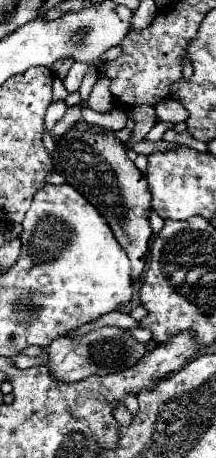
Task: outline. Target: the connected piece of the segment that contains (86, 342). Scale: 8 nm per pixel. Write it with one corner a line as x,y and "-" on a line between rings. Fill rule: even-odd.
102,327
84,337
54,339
48,345
48,355
50,355
48,369
54,375
54,379
58,379
60,383
76,383
92,375
108,375
108,373
122,371
130,365
136,365
144,357
144,353
146,353
146,345
132,339
124,329

